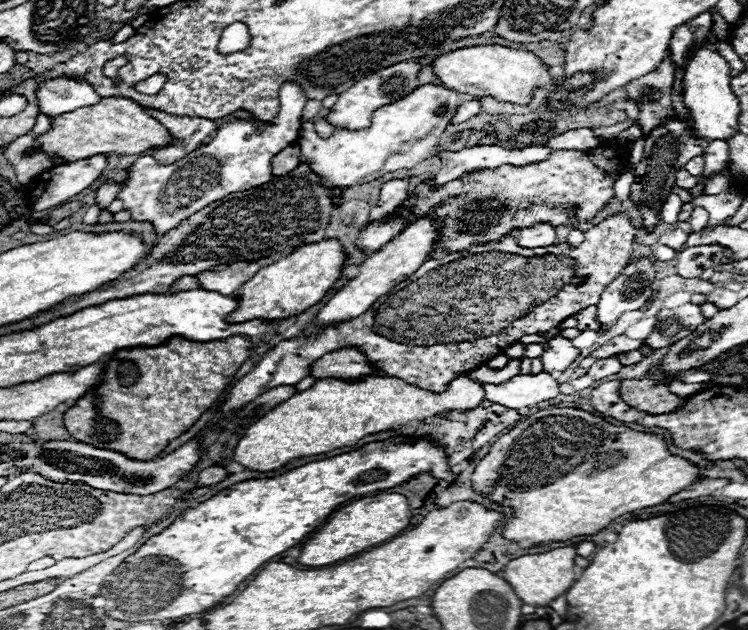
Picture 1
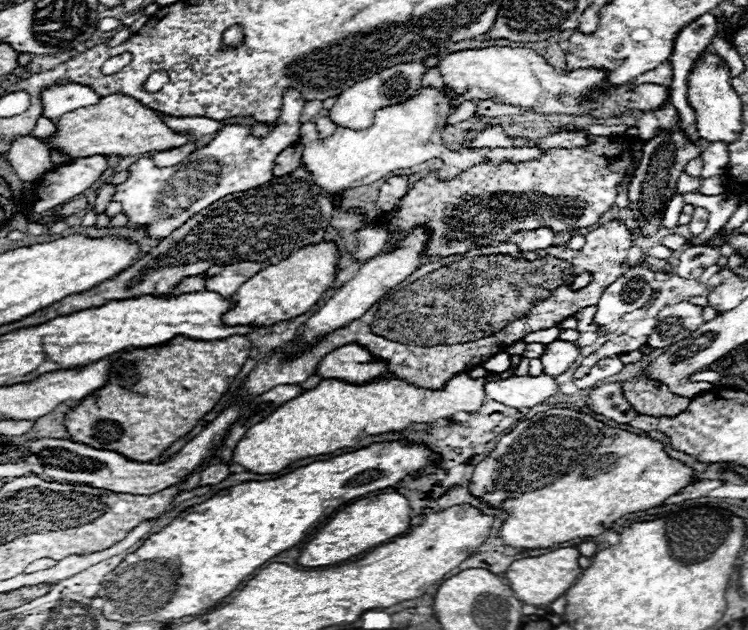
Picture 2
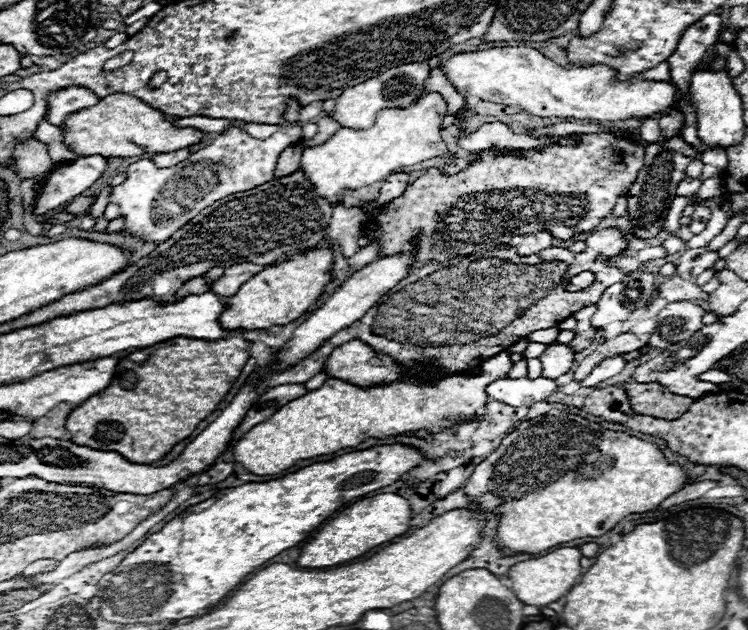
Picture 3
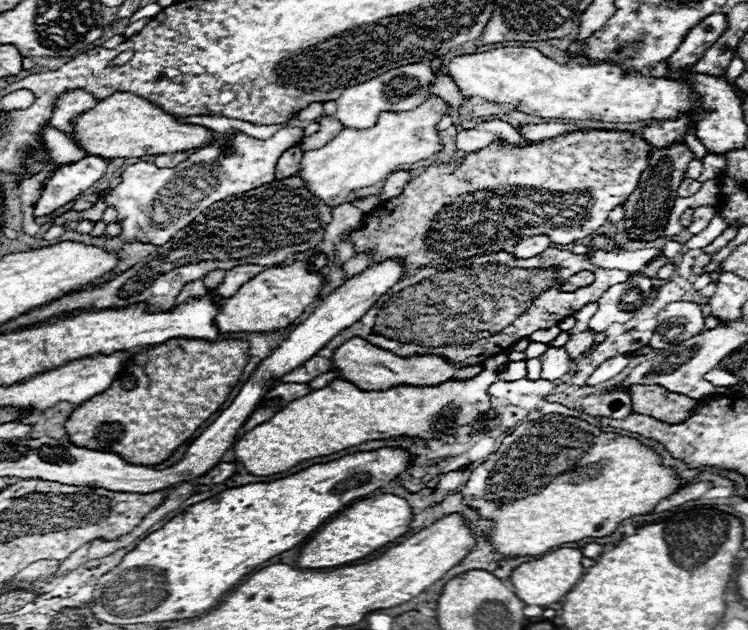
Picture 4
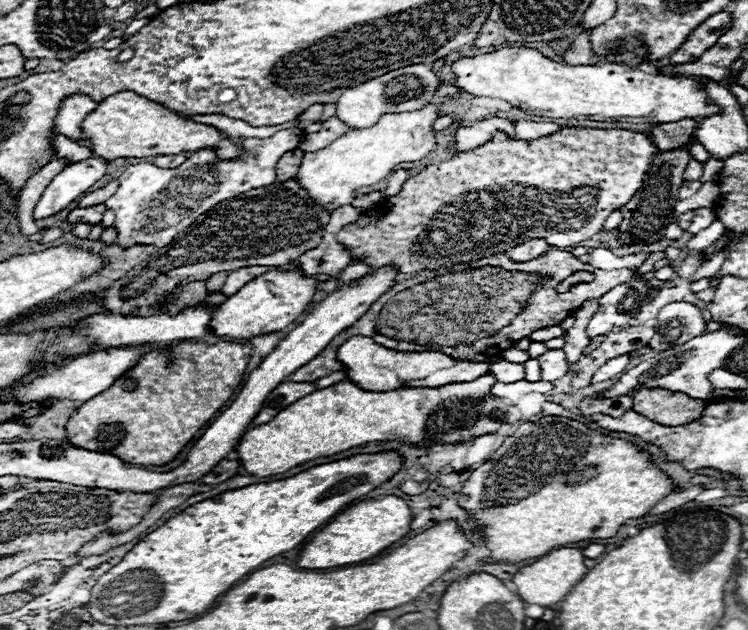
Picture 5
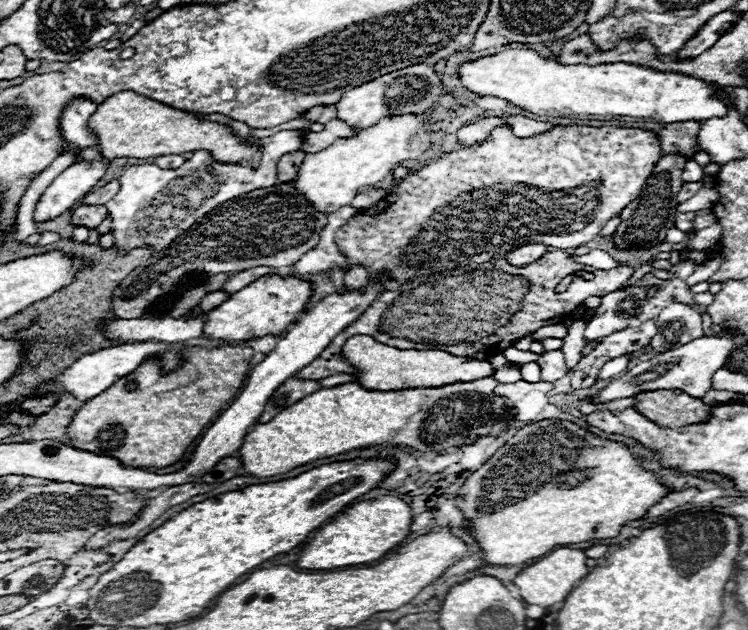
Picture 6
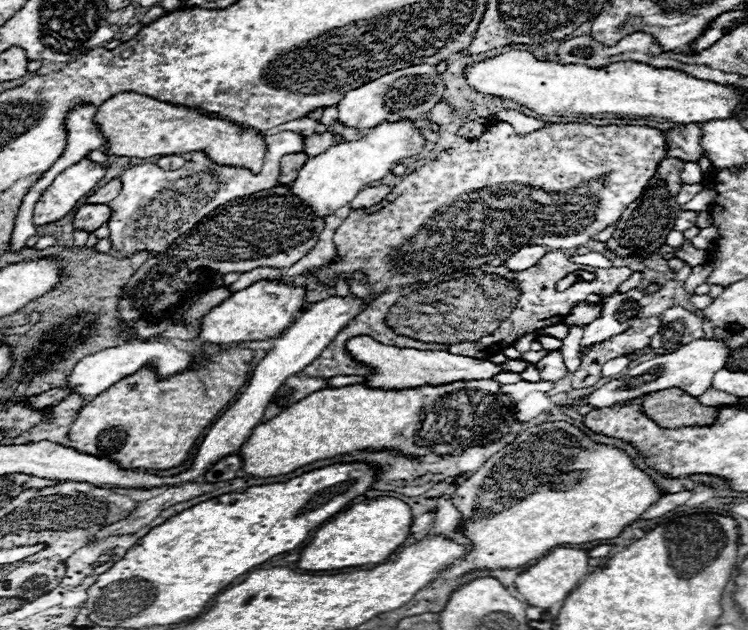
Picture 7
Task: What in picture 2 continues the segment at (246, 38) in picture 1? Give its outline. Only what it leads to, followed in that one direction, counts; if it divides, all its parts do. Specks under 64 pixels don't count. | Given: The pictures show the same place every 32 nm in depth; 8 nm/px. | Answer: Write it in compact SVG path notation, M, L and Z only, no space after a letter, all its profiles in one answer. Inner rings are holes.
M232 26L224 32L224 48L228 46L240 46L240 42L244 42L244 30L242 26Z

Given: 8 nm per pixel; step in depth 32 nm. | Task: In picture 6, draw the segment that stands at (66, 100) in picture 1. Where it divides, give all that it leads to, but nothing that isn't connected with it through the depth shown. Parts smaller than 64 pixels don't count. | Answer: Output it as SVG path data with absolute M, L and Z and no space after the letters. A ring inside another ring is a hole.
M74 98L70 100L64 110L62 116L58 120L60 124L60 132L64 134L64 138L68 142L72 142L78 148L88 148L92 146L92 134L86 130L86 120L90 118L90 114L96 112L96 104L90 102L88 98Z

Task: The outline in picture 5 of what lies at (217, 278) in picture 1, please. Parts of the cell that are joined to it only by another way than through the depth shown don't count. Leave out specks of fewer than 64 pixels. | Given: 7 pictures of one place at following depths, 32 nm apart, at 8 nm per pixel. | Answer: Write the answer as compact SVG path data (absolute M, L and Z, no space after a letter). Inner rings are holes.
M246 266L246 268L240 268L240 270L232 270L232 272L228 272L226 282L224 282L224 286L218 292L222 292L224 296L232 296L244 284L248 284L250 280L254 280L256 276L260 276L260 274L268 272L268 270L270 270L268 266Z

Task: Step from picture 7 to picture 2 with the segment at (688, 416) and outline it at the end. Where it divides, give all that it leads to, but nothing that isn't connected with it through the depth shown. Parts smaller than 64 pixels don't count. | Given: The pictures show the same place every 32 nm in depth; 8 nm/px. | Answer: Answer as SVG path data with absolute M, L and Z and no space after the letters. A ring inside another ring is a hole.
M626 380L622 382L622 394L636 412L650 416L674 416L690 402L690 398L676 396L668 386L654 380Z

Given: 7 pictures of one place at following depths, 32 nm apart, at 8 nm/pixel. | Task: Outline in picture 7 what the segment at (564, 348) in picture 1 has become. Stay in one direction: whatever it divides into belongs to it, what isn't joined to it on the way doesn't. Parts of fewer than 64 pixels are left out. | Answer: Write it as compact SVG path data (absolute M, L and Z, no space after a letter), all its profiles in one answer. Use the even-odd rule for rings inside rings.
M560 350L548 352L544 358L538 360L538 370L540 370L540 378L548 380L548 382L556 382L560 378L566 376L566 366L564 366L564 358Z

